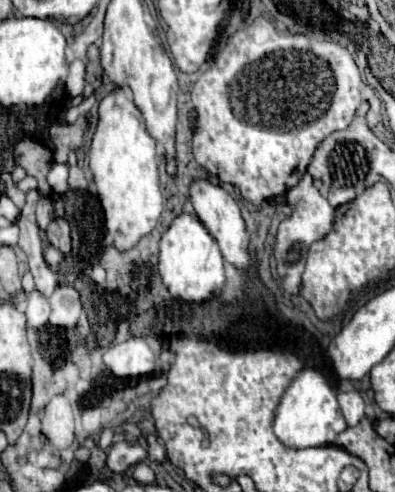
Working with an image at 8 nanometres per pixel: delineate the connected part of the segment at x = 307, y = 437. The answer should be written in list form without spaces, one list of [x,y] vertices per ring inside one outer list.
[[[304,369],[284,391],[276,411],[274,411],[274,435],[284,447],[306,449],[306,447],[326,447],[332,445],[336,435],[346,429],[346,421],[340,413],[336,393],[324,379],[320,371]]]

